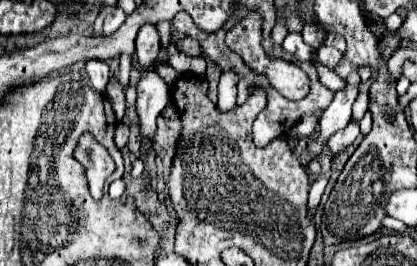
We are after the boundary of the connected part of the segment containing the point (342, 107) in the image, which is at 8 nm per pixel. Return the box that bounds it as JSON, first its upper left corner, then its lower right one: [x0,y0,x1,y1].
[309,84,359,158]

